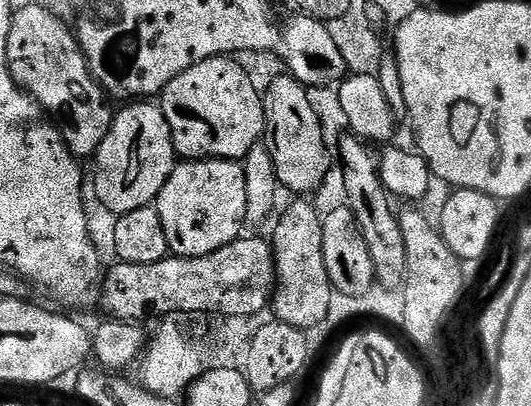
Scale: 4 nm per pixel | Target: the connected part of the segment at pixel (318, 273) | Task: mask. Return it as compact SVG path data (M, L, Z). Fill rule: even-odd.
M296 198L292 205L279 213L276 233L270 236L272 257L276 263L276 287L272 289L270 305L275 319L295 328L310 329L318 326L332 305L334 289L330 274L326 274L326 258L322 250L321 209L311 204L311 199Z

